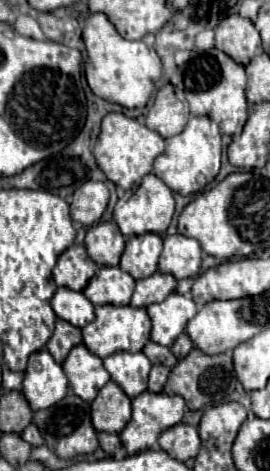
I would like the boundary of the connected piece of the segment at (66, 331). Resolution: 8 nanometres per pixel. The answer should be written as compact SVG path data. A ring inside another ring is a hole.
M57 321L55 323L55 331L53 331L53 335L51 335L51 339L47 341L47 351L53 355L53 359L57 361L57 363L63 363L65 361L65 357L67 357L67 353L75 347L75 345L79 345L83 341L83 337L81 337L81 329L77 329L77 327L73 327L73 325L69 325L67 321Z

